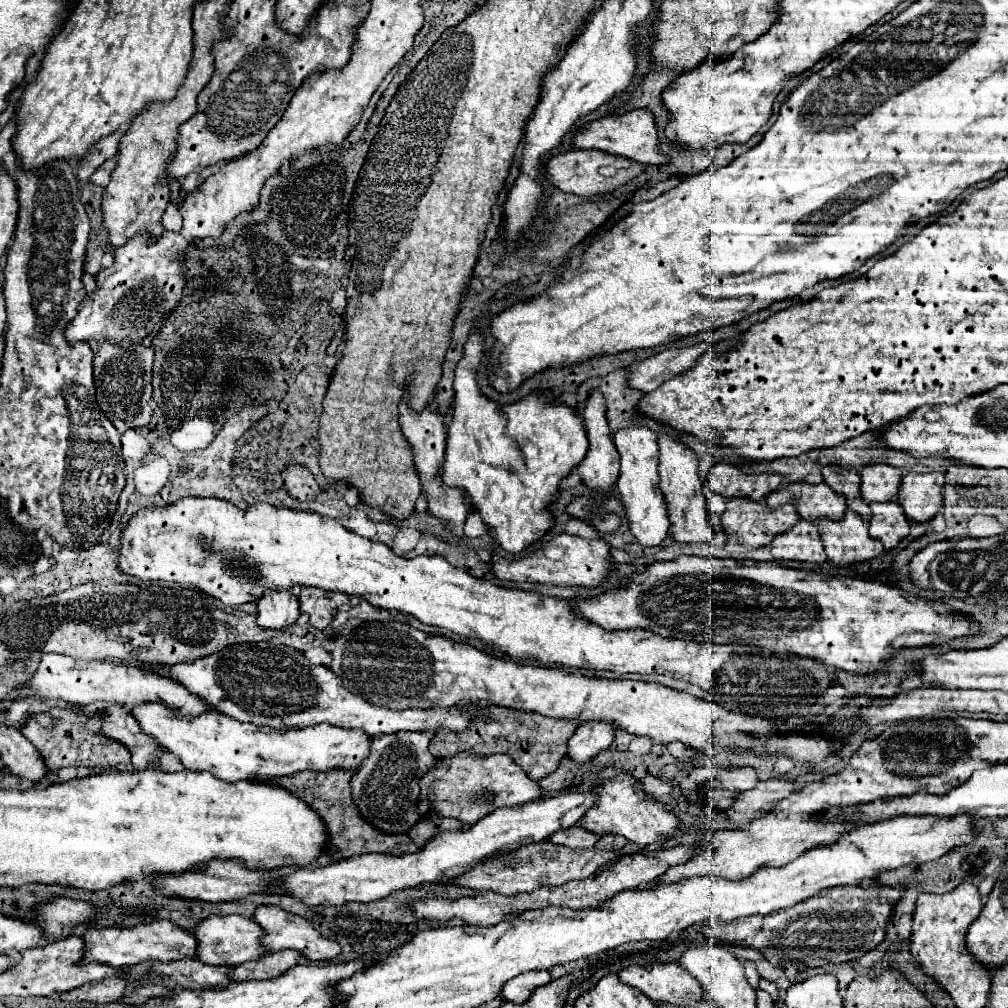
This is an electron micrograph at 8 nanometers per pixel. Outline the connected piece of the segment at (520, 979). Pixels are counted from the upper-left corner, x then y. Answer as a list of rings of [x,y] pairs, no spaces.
[[[528,971],[528,973],[520,973],[514,979],[510,979],[504,989],[502,989],[502,997],[508,999],[510,1003],[524,1003],[528,1001],[528,997],[534,993],[534,989],[538,989],[540,985],[550,983],[552,977],[548,971]]]

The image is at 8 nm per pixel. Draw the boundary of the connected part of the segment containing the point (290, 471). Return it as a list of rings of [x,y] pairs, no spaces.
[[[290,465],[282,473],[282,479],[284,479],[290,495],[300,501],[312,501],[320,491],[318,483],[314,481],[314,475],[308,469],[304,469],[302,465]]]

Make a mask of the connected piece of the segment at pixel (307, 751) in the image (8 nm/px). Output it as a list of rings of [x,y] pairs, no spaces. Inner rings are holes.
[[[142,703],[132,709],[144,733],[180,757],[190,771],[208,771],[226,783],[260,781],[270,783],[276,777],[296,775],[300,771],[348,769],[358,771],[368,757],[372,737],[364,731],[348,731],[328,723],[304,729],[272,729],[254,723],[242,723],[218,711],[202,713],[200,717],[182,715],[162,703]]]

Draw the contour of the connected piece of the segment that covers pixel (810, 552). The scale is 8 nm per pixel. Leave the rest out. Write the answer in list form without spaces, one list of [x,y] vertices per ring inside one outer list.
[[[800,519],[788,533],[778,535],[770,545],[770,553],[778,561],[800,561],[818,565],[828,561],[816,525],[804,519]]]

